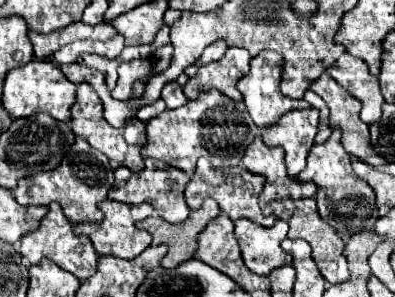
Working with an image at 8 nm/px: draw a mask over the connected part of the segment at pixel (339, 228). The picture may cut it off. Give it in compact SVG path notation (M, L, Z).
M333 129L331 137L325 143L313 145L309 151L307 167L297 175L299 181L313 181L317 183L319 191L315 195L319 215L343 237L355 235L359 231L373 231L373 225L379 217L377 205L375 205L375 193L367 185L367 181L359 179L351 169L351 157L343 151L339 143L341 131Z

